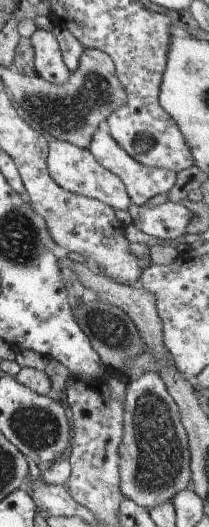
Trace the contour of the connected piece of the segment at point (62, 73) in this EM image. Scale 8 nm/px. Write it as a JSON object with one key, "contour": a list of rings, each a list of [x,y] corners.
{"contour":[[[37,29],[29,40],[34,48],[36,74],[53,84],[67,82],[72,72],[64,63],[61,49],[52,31]]]}

